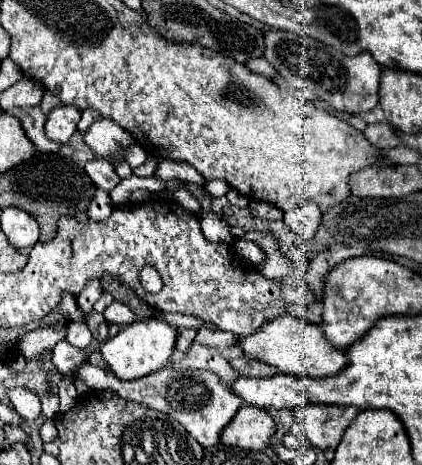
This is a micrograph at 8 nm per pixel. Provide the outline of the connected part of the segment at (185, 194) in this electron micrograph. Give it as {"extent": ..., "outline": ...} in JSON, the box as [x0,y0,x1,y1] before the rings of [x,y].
{"extent":[173,185,201,213],"outline":[[[183,185],[181,189],[177,189],[177,191],[173,191],[175,193],[175,199],[177,199],[177,203],[185,209],[185,211],[191,211],[191,213],[201,213],[201,207],[199,207],[199,201],[189,193],[189,189],[187,189],[187,185]]]}

